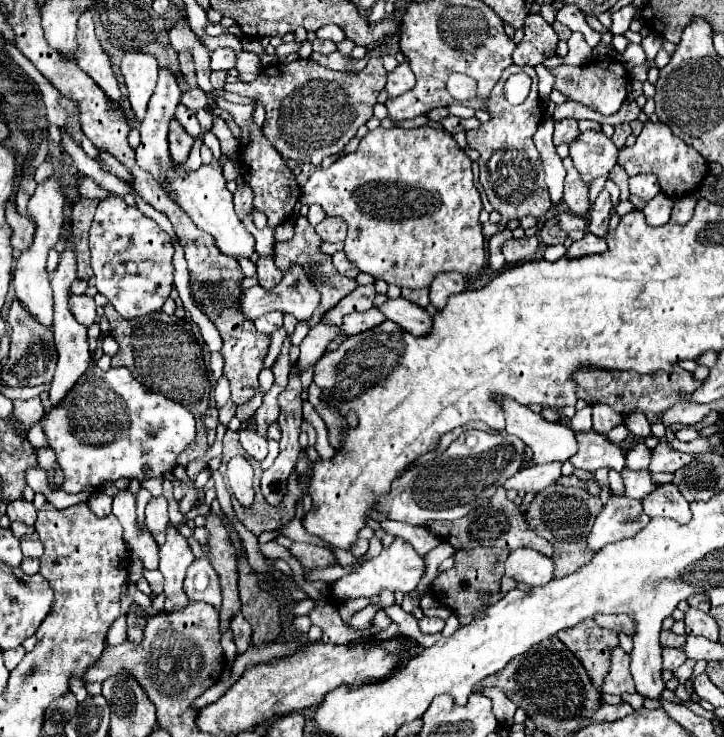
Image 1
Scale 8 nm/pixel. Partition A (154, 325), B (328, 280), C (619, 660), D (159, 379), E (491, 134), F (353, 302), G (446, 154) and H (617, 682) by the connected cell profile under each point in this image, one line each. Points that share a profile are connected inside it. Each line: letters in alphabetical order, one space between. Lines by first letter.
A D
B
C H
E
F
G

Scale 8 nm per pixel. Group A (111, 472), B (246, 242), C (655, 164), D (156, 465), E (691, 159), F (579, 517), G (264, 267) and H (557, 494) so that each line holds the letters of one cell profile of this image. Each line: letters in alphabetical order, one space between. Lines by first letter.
A D
B
C E
F H
G

